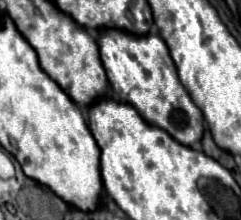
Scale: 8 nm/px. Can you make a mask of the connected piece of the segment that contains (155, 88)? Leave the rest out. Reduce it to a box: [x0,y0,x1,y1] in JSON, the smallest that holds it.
[98,30,204,146]

